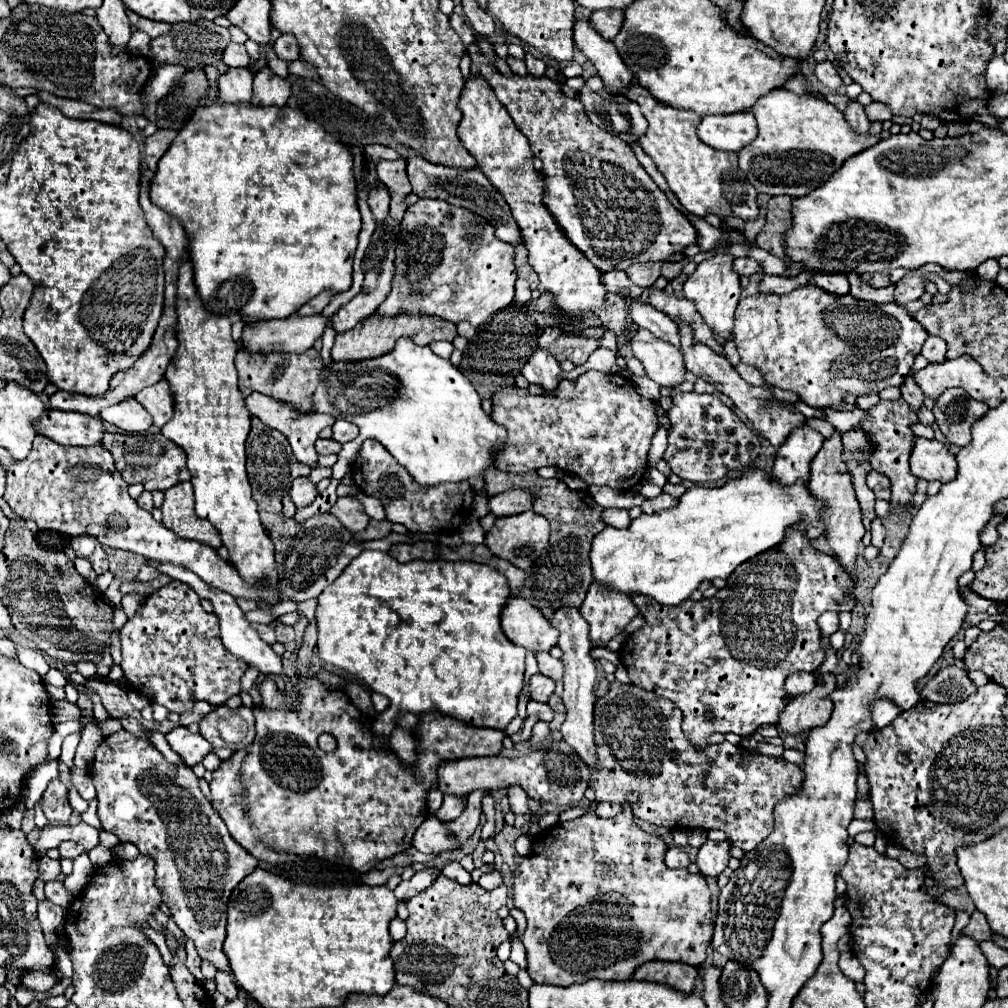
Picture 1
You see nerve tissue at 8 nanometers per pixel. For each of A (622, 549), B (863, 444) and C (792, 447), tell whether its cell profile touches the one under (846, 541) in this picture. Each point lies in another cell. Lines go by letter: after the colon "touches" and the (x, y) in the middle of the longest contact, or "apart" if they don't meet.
A: touches (820, 507)
B: touches (852, 483)
C: touches (812, 459)

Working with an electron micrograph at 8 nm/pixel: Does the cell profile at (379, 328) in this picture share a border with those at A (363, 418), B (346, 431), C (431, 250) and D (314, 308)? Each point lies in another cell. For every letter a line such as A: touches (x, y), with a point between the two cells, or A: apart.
A: touches (384, 353)
B: apart
C: touches (416, 313)
D: apart

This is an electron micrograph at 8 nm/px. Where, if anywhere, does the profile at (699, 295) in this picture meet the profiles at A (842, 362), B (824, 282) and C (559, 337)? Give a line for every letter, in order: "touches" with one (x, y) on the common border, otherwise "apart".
A: touches (734, 317)
B: apart
C: apart

